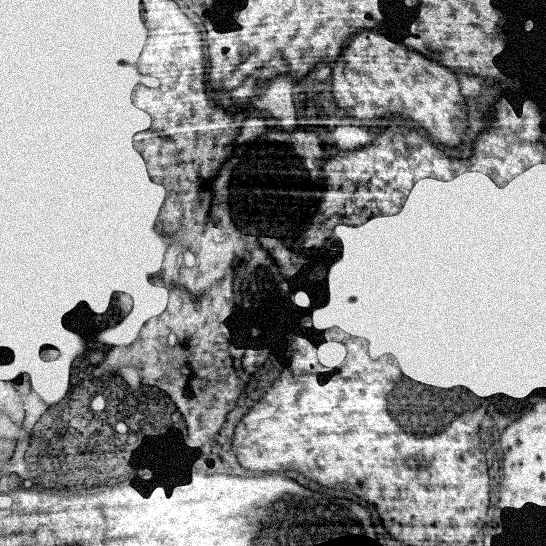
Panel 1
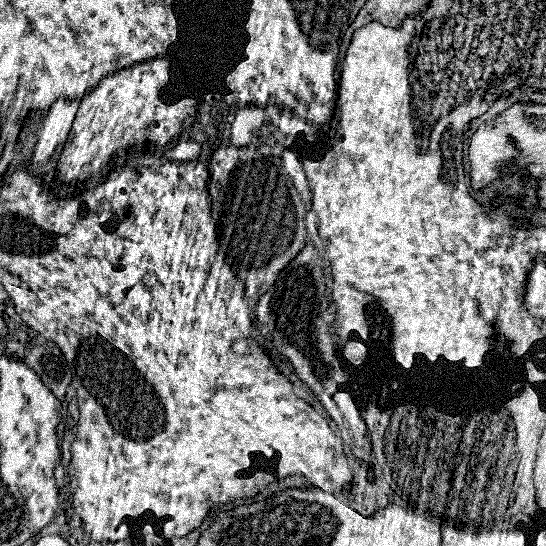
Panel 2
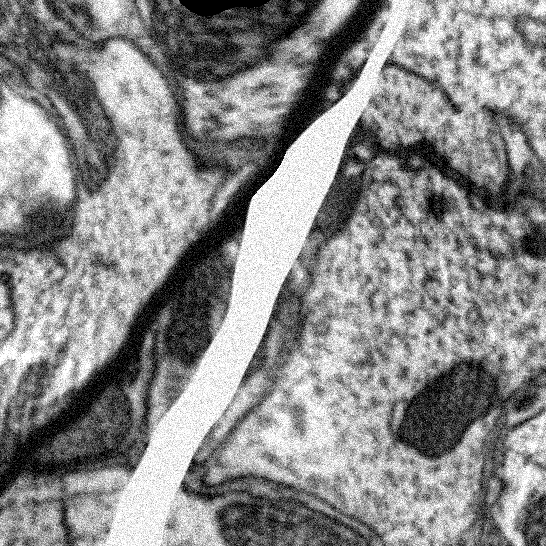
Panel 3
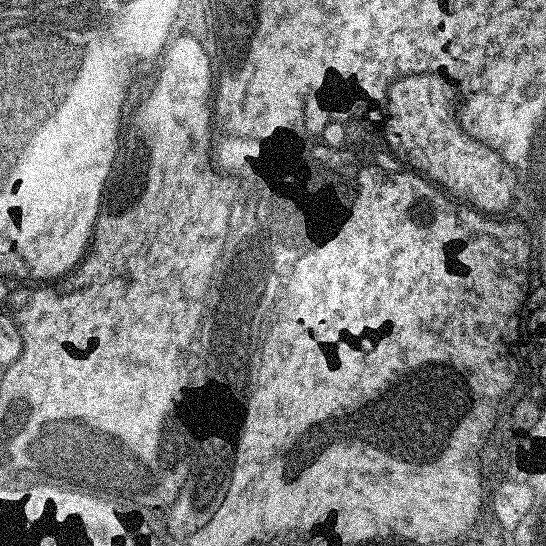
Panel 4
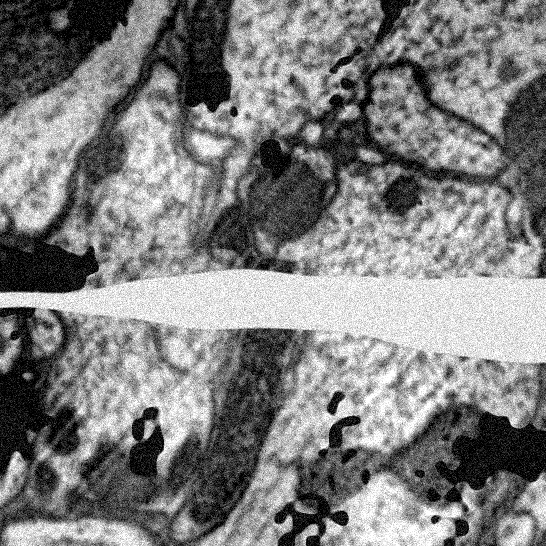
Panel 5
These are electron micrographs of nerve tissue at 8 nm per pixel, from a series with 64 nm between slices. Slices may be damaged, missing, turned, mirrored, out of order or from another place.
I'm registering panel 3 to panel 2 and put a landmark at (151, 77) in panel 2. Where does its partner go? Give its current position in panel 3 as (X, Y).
(398, 79)

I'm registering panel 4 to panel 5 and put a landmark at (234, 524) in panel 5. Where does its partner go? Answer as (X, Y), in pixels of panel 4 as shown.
(224, 526)

